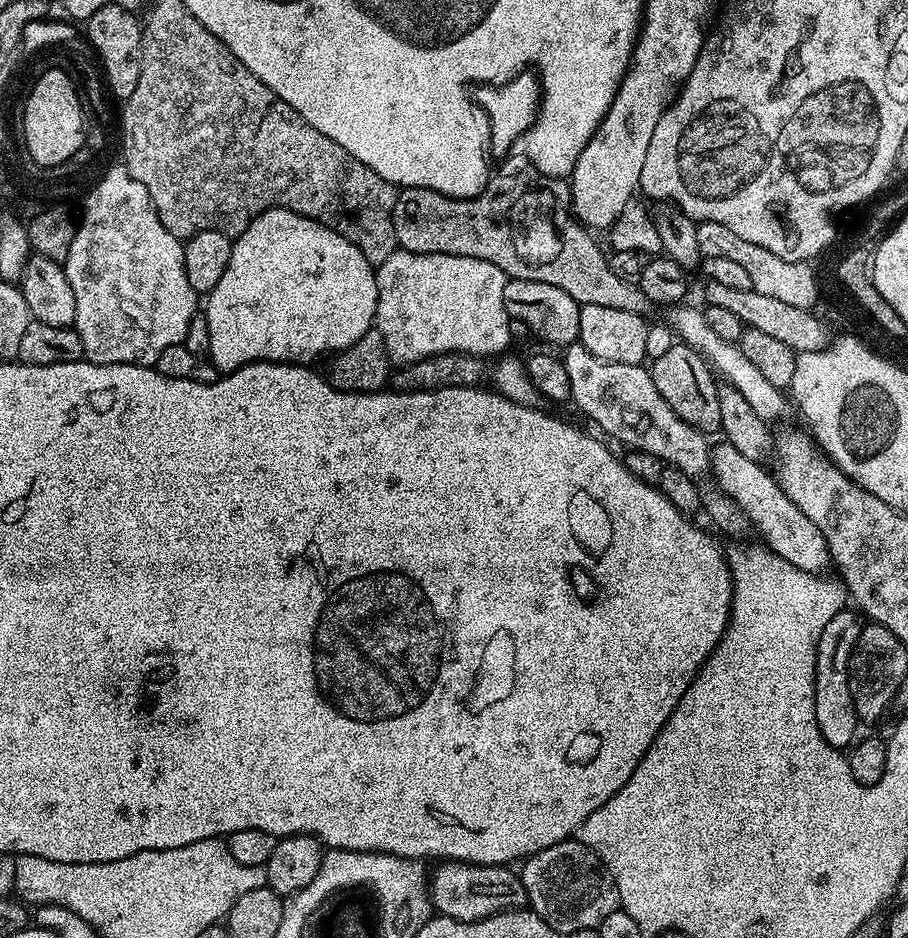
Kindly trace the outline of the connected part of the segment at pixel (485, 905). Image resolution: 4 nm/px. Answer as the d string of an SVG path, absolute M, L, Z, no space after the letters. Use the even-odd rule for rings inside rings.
M440 862L430 872L428 895L432 898L432 907L441 916L449 916L462 922L484 920L487 916L496 916L499 912L520 910L528 904L528 895L522 886L519 875L511 867L502 864L462 864L459 862Z

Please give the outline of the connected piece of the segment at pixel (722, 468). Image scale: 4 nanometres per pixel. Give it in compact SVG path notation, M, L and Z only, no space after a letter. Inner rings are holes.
M720 442L712 448L712 467L710 476L716 479L715 487L730 497L736 503L736 507L746 514L746 518L752 524L765 545L777 556L781 556L786 562L798 566L798 570L827 573L827 568L833 563L832 555L828 552L826 538L822 538L822 532L786 498L786 494L780 488L773 473L767 472L764 464L755 464L746 458L746 454L738 454L736 447L727 442Z

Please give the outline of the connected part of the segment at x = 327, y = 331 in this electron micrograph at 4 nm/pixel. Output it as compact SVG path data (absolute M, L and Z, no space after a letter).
M271 208L266 210L258 218L252 220L250 226L246 226L243 234L235 237L234 247L230 254L230 262L226 274L214 286L214 290L207 295L208 309L208 329L210 330L210 346L208 356L210 362L216 367L217 373L227 374L237 372L242 366L247 364L259 364L261 362L271 362L273 364L302 364L311 365L311 360L327 357L334 352L340 352L344 348L349 348L362 334L373 331L376 319L376 307L378 306L378 286L376 285L376 268L365 261L362 250L354 246L354 242L341 240L339 234L334 230L325 228L316 220L309 220L302 214L291 212L285 208Z

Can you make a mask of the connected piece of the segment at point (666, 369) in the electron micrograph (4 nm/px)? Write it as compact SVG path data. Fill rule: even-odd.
M683 342L673 343L672 348L666 350L666 354L662 354L662 358L651 361L650 371L654 378L654 386L658 388L658 394L662 394L670 410L674 410L674 414L682 418L682 422L686 422L691 428L696 428L705 434L720 432L716 394L718 386L709 365L699 352L689 348Z

